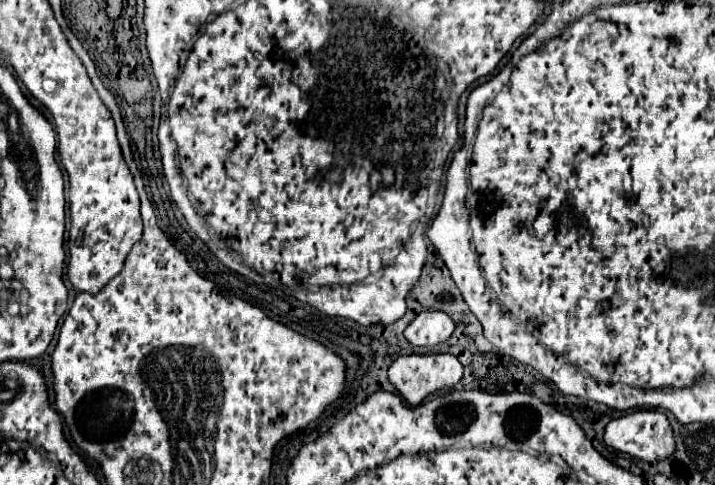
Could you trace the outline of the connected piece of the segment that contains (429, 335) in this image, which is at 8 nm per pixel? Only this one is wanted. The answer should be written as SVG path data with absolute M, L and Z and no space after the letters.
M421 311L405 329L405 339L411 345L437 345L451 337L453 319L443 311Z

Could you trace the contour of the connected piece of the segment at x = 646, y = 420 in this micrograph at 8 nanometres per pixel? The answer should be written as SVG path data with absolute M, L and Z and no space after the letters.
M633 411L629 415L611 419L607 423L607 439L605 443L617 451L629 453L633 457L639 457L643 461L649 463L659 463L663 461L667 455L671 455L671 451L675 451L675 441L673 441L673 431L669 427L669 421L663 413L659 411Z

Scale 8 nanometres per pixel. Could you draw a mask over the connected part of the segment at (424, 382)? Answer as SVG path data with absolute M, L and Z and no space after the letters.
M437 353L437 355L405 355L397 357L395 363L389 367L389 379L399 389L399 393L407 399L409 405L419 405L427 395L451 389L463 377L463 365L451 353Z

